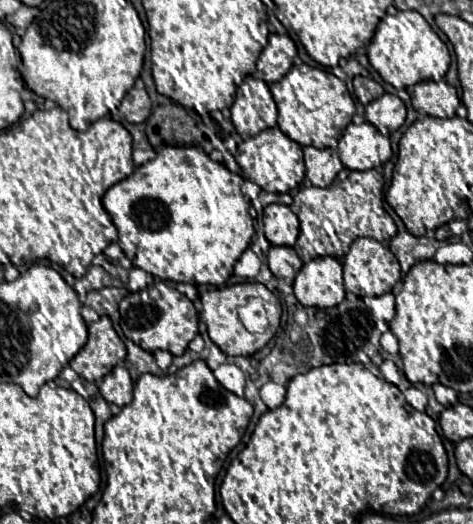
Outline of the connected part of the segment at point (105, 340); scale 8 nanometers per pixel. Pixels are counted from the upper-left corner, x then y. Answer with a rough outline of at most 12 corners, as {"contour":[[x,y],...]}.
{"contour":[[111,318],[89,324],[69,366],[99,382],[127,356]]}

